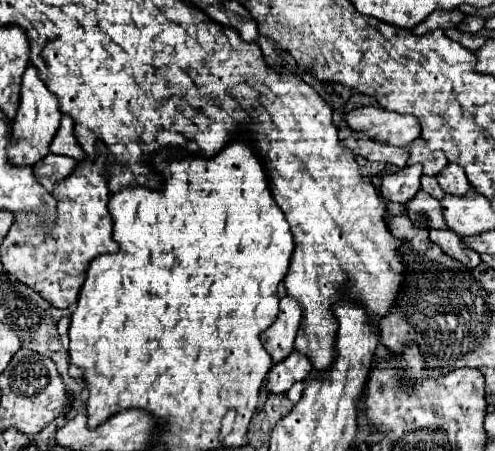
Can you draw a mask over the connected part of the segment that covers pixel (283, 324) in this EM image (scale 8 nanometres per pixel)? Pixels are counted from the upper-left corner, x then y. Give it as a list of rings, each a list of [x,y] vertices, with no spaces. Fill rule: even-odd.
[[[291,296],[281,298],[277,320],[265,332],[261,332],[261,342],[269,356],[273,358],[273,364],[285,360],[293,352],[299,322],[301,322],[299,304]]]

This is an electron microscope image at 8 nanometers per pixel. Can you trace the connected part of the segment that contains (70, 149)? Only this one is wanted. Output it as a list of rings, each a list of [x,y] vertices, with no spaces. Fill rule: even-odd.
[[[63,116],[61,118],[61,126],[51,142],[51,152],[53,154],[61,154],[61,156],[69,156],[69,158],[75,158],[81,162],[81,158],[85,158],[85,152],[83,148],[79,146],[79,142],[75,140],[75,134],[73,134],[73,120],[69,116]]]

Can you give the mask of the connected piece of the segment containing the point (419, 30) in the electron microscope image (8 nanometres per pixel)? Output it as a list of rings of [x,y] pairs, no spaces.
[[[437,10],[437,12],[429,14],[429,18],[425,18],[421,24],[417,24],[417,26],[413,28],[413,34],[421,36],[421,34],[427,34],[427,32],[437,30],[437,28],[441,28],[441,30],[453,28],[453,26],[457,26],[461,20],[463,20],[463,14],[461,14],[459,10],[449,10],[449,12]]]

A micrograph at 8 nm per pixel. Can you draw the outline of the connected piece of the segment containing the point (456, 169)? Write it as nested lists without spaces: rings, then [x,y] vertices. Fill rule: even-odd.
[[[447,164],[441,170],[441,174],[437,176],[437,182],[445,190],[445,194],[453,194],[453,196],[463,196],[471,190],[471,184],[469,184],[463,168],[457,164]]]

